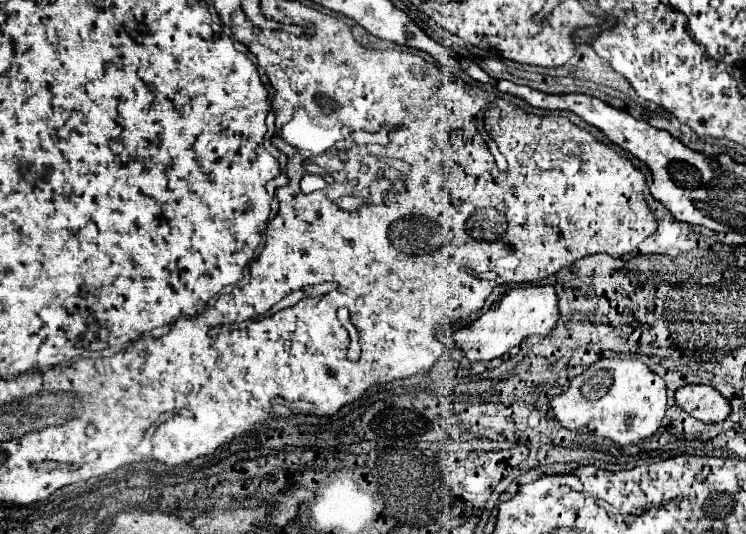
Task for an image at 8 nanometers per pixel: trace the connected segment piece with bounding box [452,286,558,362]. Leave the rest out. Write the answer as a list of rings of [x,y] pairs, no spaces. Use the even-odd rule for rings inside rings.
[[[520,286],[508,290],[488,312],[484,312],[466,328],[452,332],[456,346],[464,352],[470,362],[494,360],[506,350],[520,344],[522,338],[532,334],[546,336],[558,322],[558,296],[552,286]]]

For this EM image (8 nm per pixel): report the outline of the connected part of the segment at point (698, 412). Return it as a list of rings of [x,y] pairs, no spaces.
[[[688,384],[676,390],[676,404],[700,422],[716,424],[730,416],[730,402],[712,386]]]

